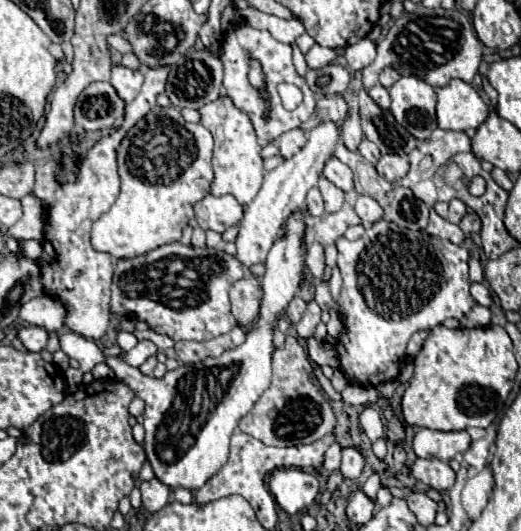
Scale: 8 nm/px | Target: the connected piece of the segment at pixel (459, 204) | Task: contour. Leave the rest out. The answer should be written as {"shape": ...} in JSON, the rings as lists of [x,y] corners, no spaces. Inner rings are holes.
{"shape":[[[459,199],[449,201],[449,217],[447,217],[447,219],[449,219],[451,223],[459,223],[465,213],[467,213],[467,207],[465,207],[463,201],[459,201]]]}

